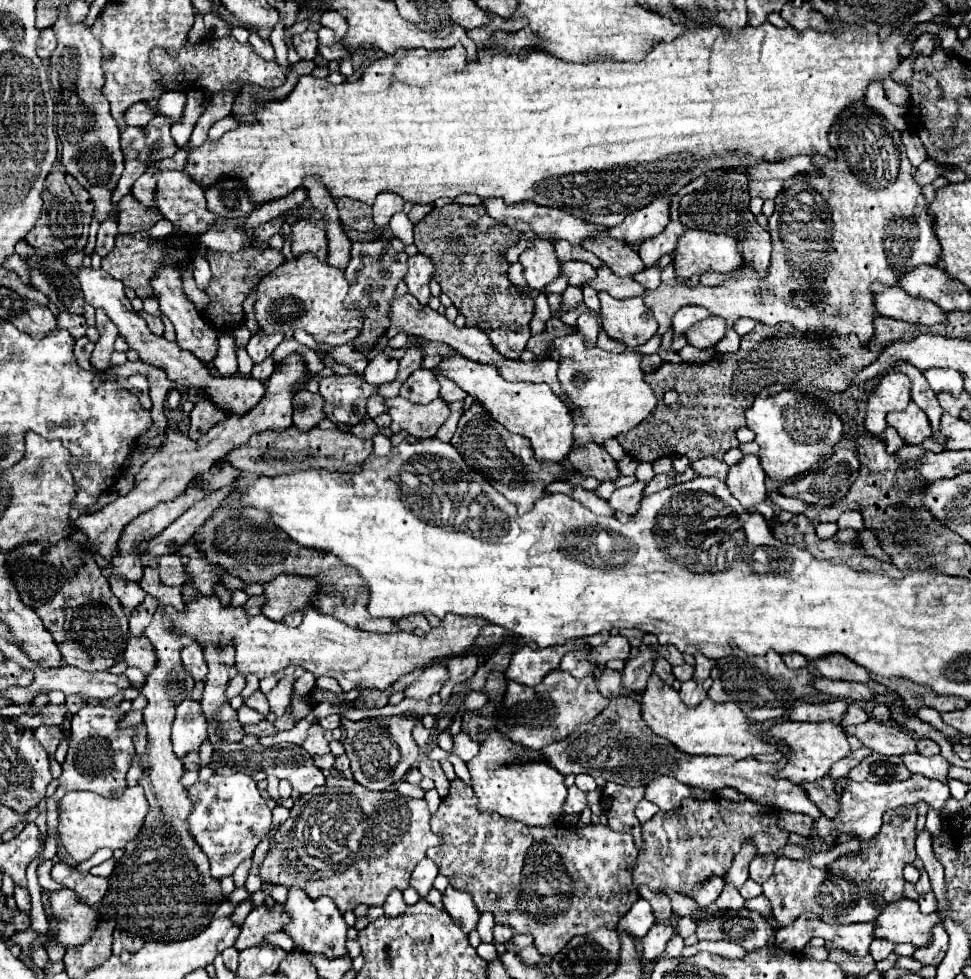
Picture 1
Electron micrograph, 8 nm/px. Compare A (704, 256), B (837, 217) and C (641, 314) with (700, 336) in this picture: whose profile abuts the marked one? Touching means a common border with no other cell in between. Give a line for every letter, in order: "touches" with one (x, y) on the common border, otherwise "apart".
A: apart
B: touches (719, 316)
C: apart

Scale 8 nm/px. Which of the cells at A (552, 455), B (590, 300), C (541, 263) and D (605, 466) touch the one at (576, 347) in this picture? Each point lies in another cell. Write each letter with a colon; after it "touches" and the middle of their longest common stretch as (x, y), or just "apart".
A: touches (573, 429)
B: apart
C: apart
D: touches (588, 442)

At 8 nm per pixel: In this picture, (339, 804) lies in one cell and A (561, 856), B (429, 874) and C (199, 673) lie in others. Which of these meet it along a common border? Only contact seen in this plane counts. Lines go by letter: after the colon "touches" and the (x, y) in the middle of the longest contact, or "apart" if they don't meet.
A: touches (433, 832)
B: touches (413, 869)
C: apart

